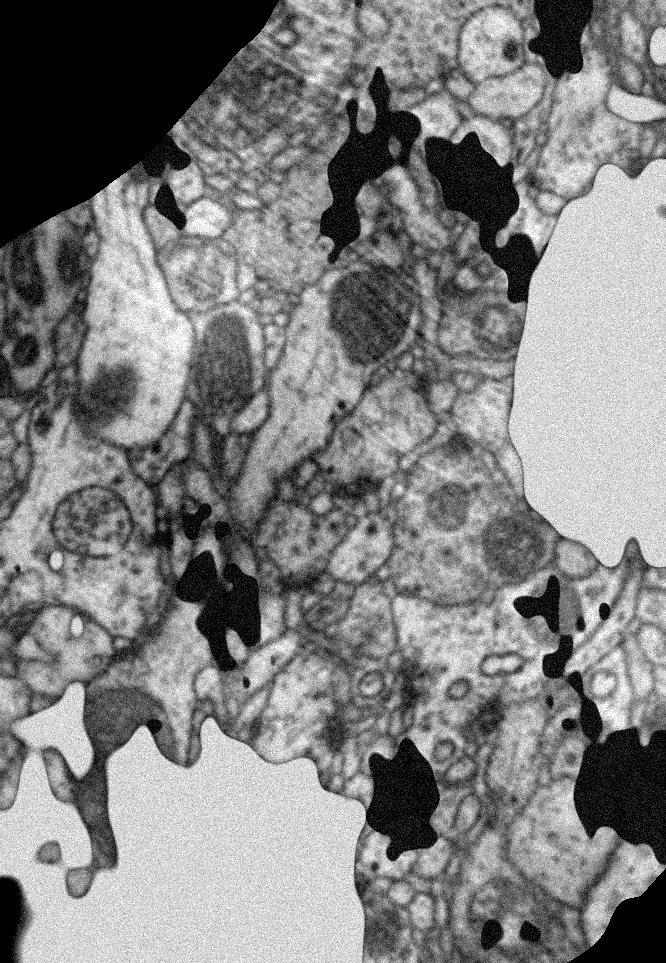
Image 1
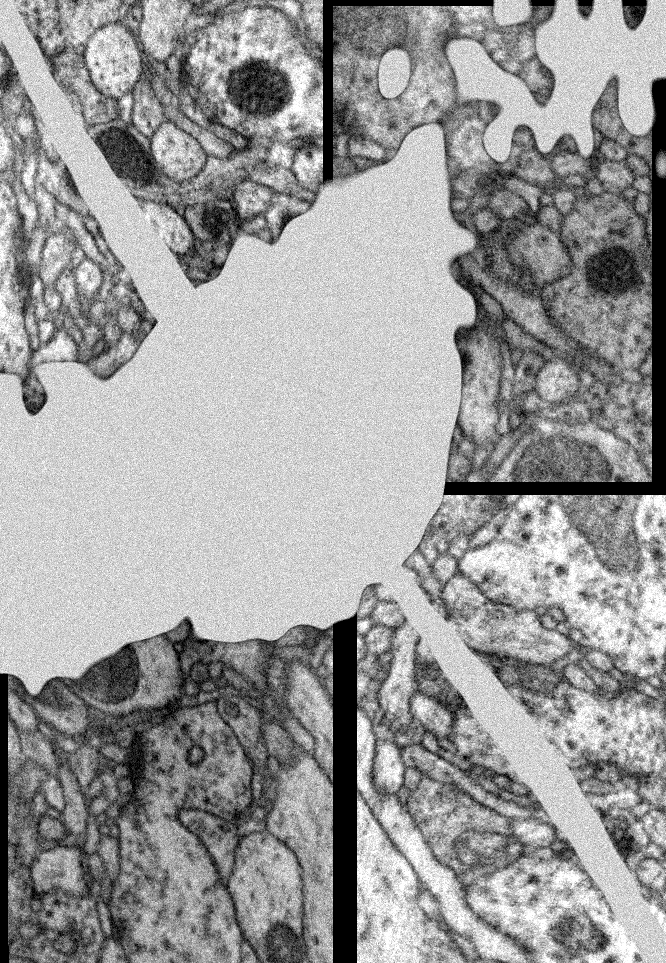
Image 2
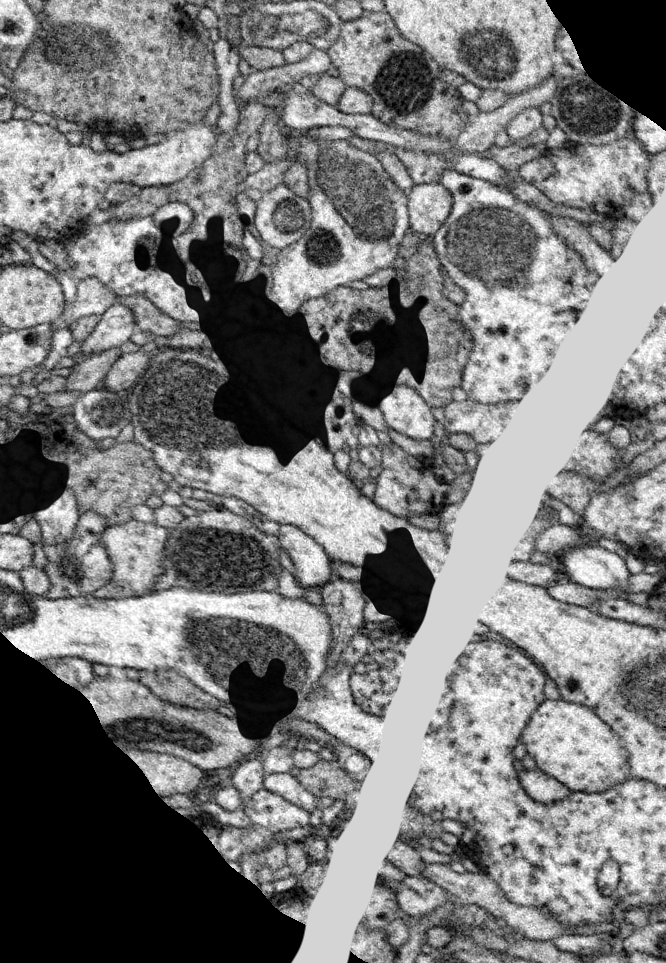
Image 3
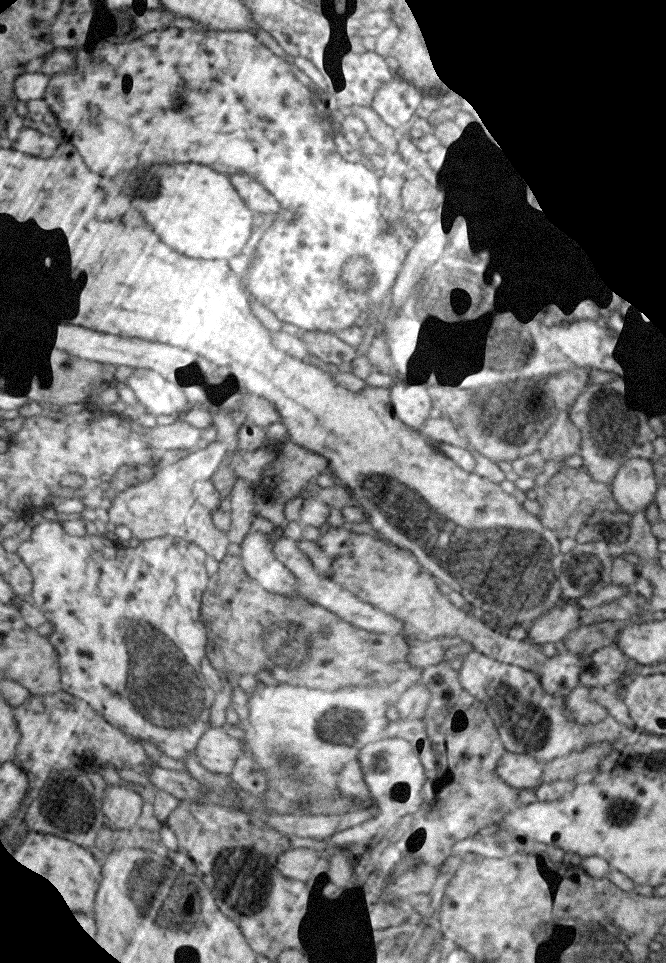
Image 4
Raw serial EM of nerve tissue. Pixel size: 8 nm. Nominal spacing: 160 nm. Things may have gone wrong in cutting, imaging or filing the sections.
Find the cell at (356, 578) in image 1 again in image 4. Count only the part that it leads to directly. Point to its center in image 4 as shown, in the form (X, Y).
(261, 566)

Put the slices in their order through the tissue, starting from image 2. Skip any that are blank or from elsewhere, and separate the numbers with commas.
2, 4, 3, 1

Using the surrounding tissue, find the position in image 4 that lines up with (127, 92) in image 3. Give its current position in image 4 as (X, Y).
(544, 900)

